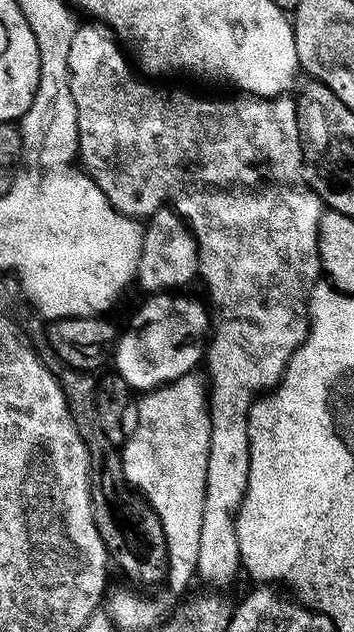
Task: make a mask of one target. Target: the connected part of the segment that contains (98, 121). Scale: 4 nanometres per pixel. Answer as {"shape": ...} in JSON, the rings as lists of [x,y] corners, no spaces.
{"shape":[[[88,24],[92,26],[81,25],[74,32],[74,40],[70,40],[70,56],[68,57],[68,97],[74,100],[74,108],[76,109],[76,119],[78,120],[78,130],[80,132],[80,147],[81,153],[86,154],[87,160],[92,164],[93,168],[100,173],[101,189],[110,197],[112,204],[117,211],[123,212],[125,215],[137,220],[151,219],[152,215],[157,210],[163,210],[171,204],[176,213],[179,214],[184,220],[192,227],[192,232],[196,236],[196,242],[200,245],[200,272],[199,277],[204,278],[204,282],[210,288],[210,294],[214,301],[219,305],[220,319],[215,319],[214,329],[211,331],[210,337],[206,342],[206,363],[208,362],[208,374],[206,373],[206,385],[208,388],[208,415],[210,416],[210,452],[208,453],[208,467],[206,468],[206,500],[202,504],[202,533],[198,536],[198,564],[196,565],[196,578],[199,581],[204,581],[205,587],[211,588],[216,592],[224,592],[228,585],[235,580],[236,577],[241,577],[242,567],[240,565],[240,553],[238,552],[238,532],[236,531],[236,513],[240,511],[240,505],[244,499],[246,492],[246,484],[248,483],[248,473],[250,472],[250,444],[248,443],[248,413],[250,408],[256,403],[257,398],[261,397],[265,392],[273,389],[280,383],[280,377],[284,374],[286,364],[290,360],[290,356],[296,351],[300,345],[306,340],[308,335],[308,327],[310,325],[310,299],[313,297],[314,291],[317,289],[316,281],[322,278],[322,263],[320,261],[320,222],[324,219],[326,213],[326,203],[322,197],[321,191],[312,187],[312,182],[308,179],[308,170],[310,174],[310,166],[306,161],[304,153],[304,143],[300,140],[300,129],[298,128],[298,120],[296,119],[296,104],[291,97],[281,96],[279,98],[254,98],[251,96],[235,96],[236,98],[195,98],[192,94],[187,94],[184,90],[159,90],[156,86],[151,86],[148,82],[143,82],[138,75],[132,71],[130,63],[124,59],[125,51],[122,49],[121,43],[107,29],[101,28],[96,24]]]}

